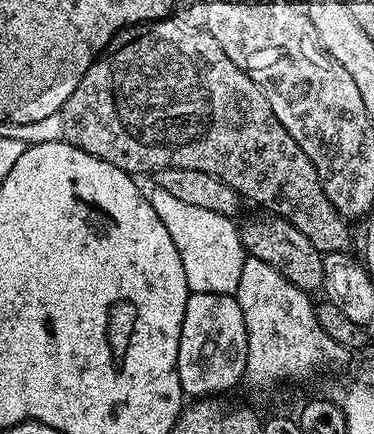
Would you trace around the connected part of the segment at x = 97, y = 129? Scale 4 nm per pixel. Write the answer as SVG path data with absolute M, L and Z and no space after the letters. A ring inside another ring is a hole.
M171 17L153 19L150 23L135 23L131 27L123 28L112 37L109 45L95 60L95 64L87 70L85 77L81 77L77 89L73 89L73 93L69 93L69 101L65 101L62 111L59 113L64 121L63 138L66 142L101 161L109 161L109 165L126 171L132 177L140 177L139 175L145 174L146 171L148 173L164 171L170 167L173 169L201 169L201 173L213 173L221 181L225 181L225 185L233 188L244 200L252 199L259 209L272 215L280 215L285 221L289 221L289 225L301 229L301 233L305 233L305 237L309 237L309 241L313 241L313 245L319 252L350 252L352 250L351 231L347 228L350 227L348 220L341 218L337 209L333 209L329 197L325 197L323 182L319 180L319 174L313 161L309 157L305 157L301 145L297 145L297 141L293 141L293 137L289 137L285 125L281 125L281 121L277 121L277 117L269 109L258 85L241 69L237 69L237 65L233 65L233 61L229 61L229 57L225 57L225 49L221 49L221 45L217 45L217 41L213 41L213 37L208 35L206 30L195 31L182 27ZM234 99L241 106L247 107L249 114L255 116L252 119L243 119L240 123L235 119L219 119L230 109Z

